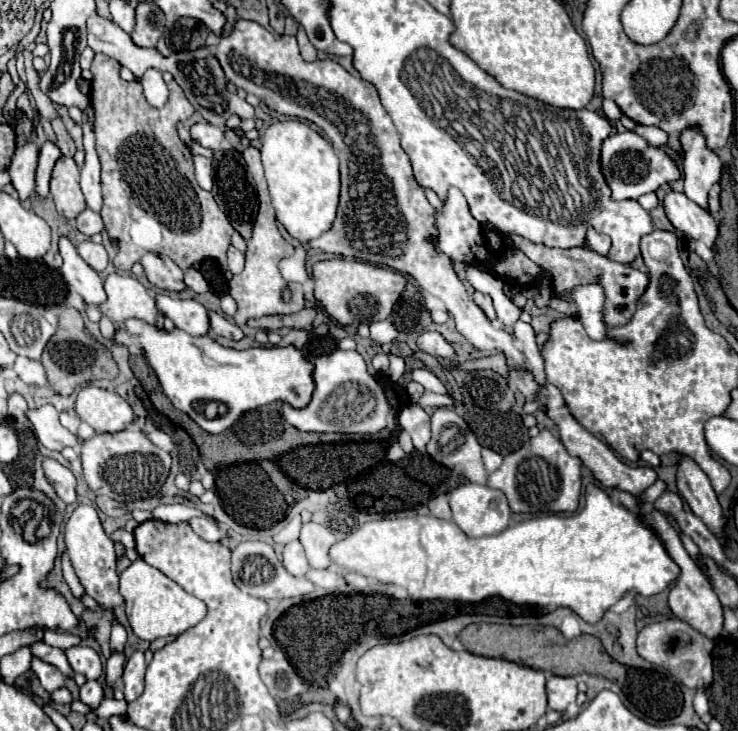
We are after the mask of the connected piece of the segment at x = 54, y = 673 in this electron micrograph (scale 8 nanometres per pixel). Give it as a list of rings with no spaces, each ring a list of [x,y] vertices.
[[[38,657],[32,661],[32,671],[36,673],[38,681],[42,683],[42,687],[44,687],[48,693],[64,687],[64,683],[66,683],[66,677],[64,677],[56,667],[44,663],[44,661],[38,659]]]

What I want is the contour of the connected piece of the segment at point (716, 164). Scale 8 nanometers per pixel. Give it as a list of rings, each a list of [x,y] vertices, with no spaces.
[[[696,129],[684,131],[680,141],[684,147],[684,193],[708,211],[708,191],[720,181],[722,161],[714,151],[708,151],[704,137]]]

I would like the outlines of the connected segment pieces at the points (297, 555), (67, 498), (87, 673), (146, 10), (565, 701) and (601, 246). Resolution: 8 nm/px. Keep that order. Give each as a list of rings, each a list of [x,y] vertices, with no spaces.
[[[294,541],[284,547],[284,567],[288,573],[302,577],[308,571],[308,561],[300,541]]]
[[[44,457],[42,467],[44,467],[44,475],[46,475],[48,483],[54,487],[56,495],[64,503],[74,503],[76,501],[76,479],[74,479],[72,471],[68,467],[60,465],[52,457]]]
[[[70,647],[66,651],[68,661],[76,673],[82,673],[86,679],[98,679],[102,675],[102,661],[100,655],[92,647]]]
[[[152,1],[138,3],[136,7],[136,29],[132,41],[138,47],[156,47],[164,33],[164,13]]]
[[[550,675],[546,683],[546,693],[548,693],[548,707],[564,713],[564,709],[576,701],[576,679],[574,677],[556,677]]]
[[[588,227],[588,233],[586,233],[586,239],[584,239],[582,247],[588,249],[588,251],[594,251],[598,255],[608,255],[608,251],[610,251],[610,239],[606,235],[596,233],[592,227]]]

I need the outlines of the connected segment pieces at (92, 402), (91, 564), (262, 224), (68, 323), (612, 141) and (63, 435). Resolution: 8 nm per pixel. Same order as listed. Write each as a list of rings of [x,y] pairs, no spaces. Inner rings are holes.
[[[94,385],[80,389],[76,397],[76,413],[96,433],[116,433],[132,425],[132,407],[114,391]]]
[[[78,505],[64,527],[64,541],[66,549],[72,561],[72,567],[86,591],[92,599],[96,599],[100,605],[112,609],[120,607],[124,603],[124,597],[118,591],[118,571],[116,571],[116,553],[112,539],[102,529],[102,523],[98,519],[96,507],[92,505]]]
[[[248,147],[244,153],[244,161],[248,171],[252,173],[256,185],[258,185],[258,195],[260,195],[260,211],[254,223],[254,233],[252,239],[248,241],[248,251],[246,251],[246,267],[240,275],[234,275],[228,283],[230,295],[234,297],[238,311],[234,315],[234,321],[238,325],[244,325],[248,319],[258,319],[266,315],[292,315],[304,309],[304,287],[300,283],[288,283],[278,271],[278,263],[284,257],[290,257],[294,253],[294,247],[282,237],[280,229],[276,227],[274,219],[274,207],[268,195],[268,185],[264,177],[264,169],[260,163],[260,151],[254,147]]]
[[[64,307],[58,317],[58,331],[46,343],[42,353],[42,365],[46,369],[48,381],[52,389],[60,395],[70,395],[78,385],[96,381],[96,379],[114,379],[118,375],[118,367],[110,355],[110,351],[100,345],[84,327],[80,311],[74,307]]]
[[[634,131],[614,133],[604,139],[602,149],[600,149],[600,169],[602,169],[602,175],[608,183],[608,187],[610,187],[610,193],[612,193],[610,197],[614,201],[638,199],[640,195],[652,193],[660,185],[678,181],[682,177],[678,167],[674,165],[674,161],[660,147],[648,145],[646,139],[642,139]]]
[[[52,405],[26,411],[28,421],[34,425],[38,441],[52,451],[62,451],[64,447],[76,447],[78,439],[66,427],[62,427],[58,411]]]

